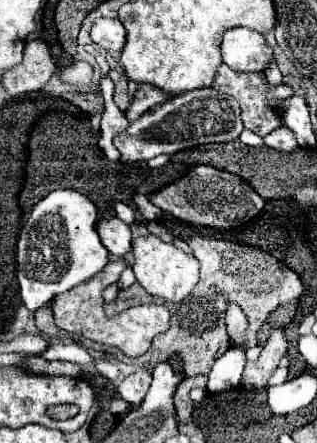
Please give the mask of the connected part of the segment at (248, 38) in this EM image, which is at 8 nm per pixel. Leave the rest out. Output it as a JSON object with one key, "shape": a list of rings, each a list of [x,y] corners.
{"shape":[[[240,27],[224,33],[222,59],[234,71],[266,71],[274,53],[262,33]]]}

